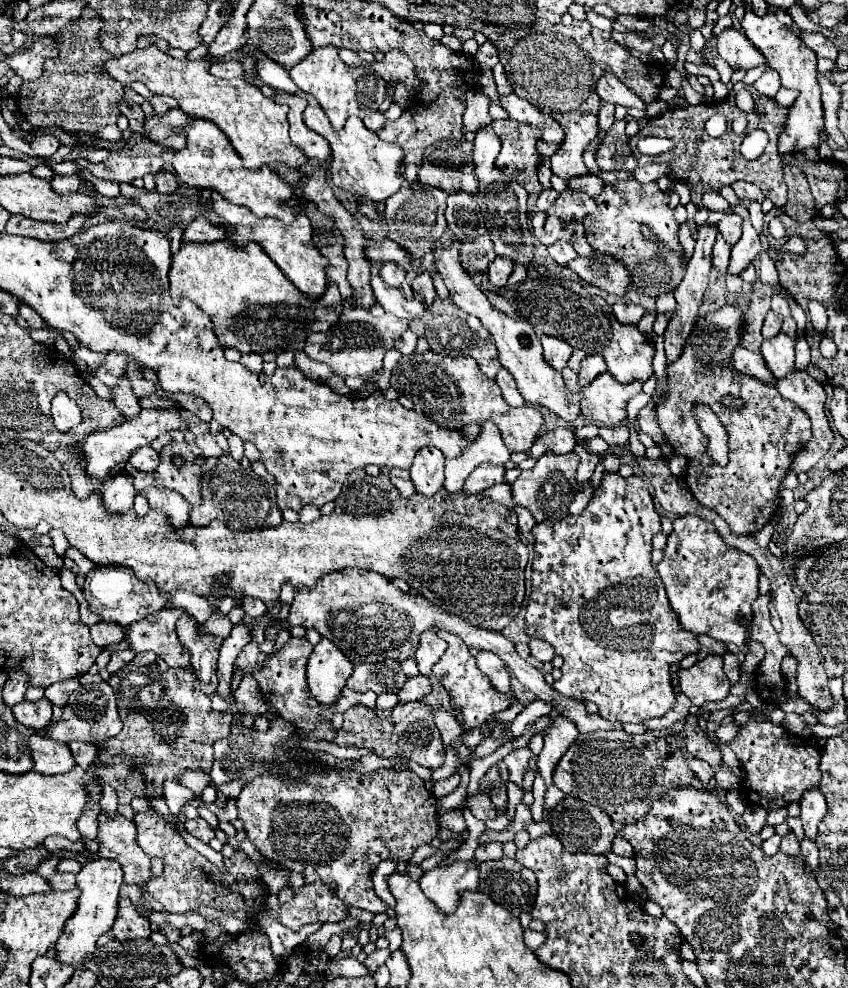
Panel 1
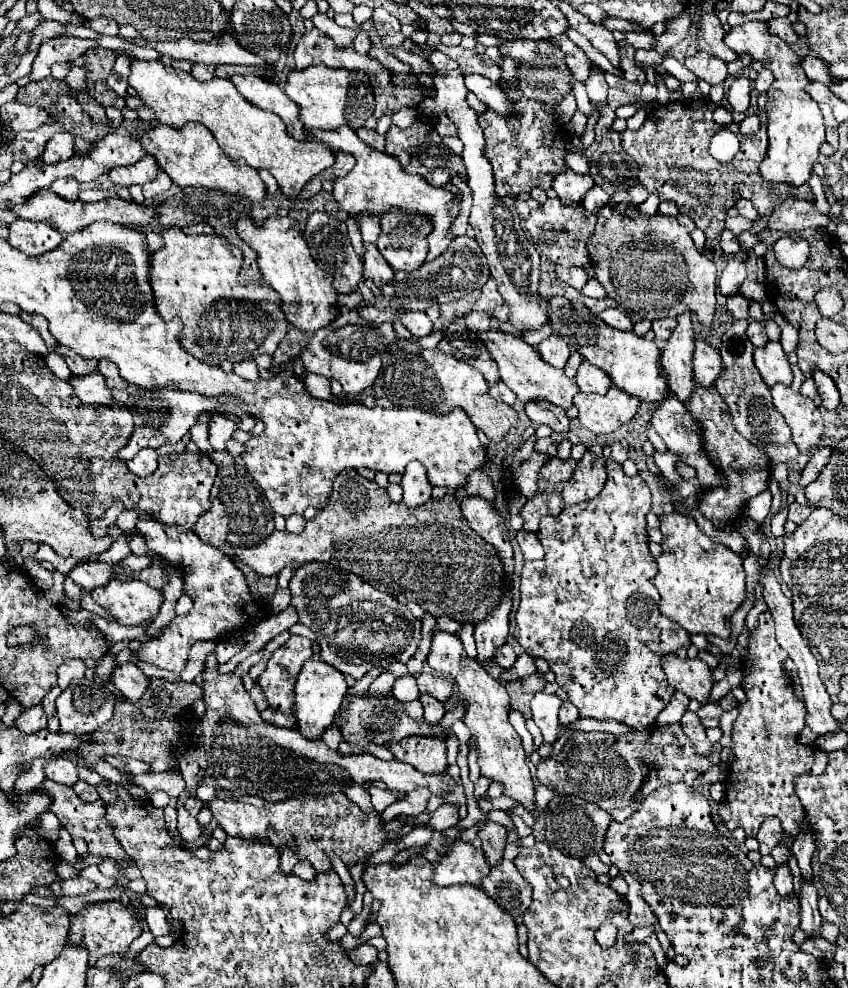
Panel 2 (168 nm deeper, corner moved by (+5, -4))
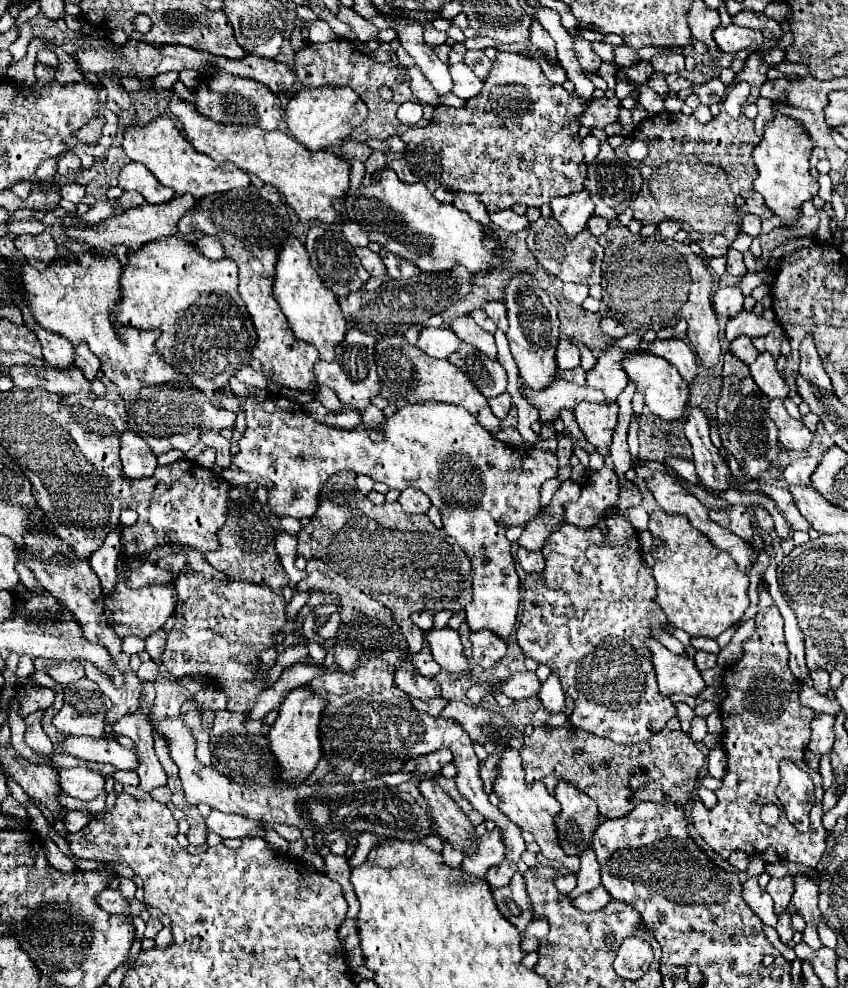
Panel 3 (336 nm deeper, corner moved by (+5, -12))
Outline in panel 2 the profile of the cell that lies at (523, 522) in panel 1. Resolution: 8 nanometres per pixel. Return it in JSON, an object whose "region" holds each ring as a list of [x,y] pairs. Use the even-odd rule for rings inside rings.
{"region":[[[519,530],[517,532],[517,542],[521,546],[521,552],[523,552],[525,560],[539,560],[539,558],[543,558],[543,546],[539,544],[537,534],[527,534],[525,530]]]}

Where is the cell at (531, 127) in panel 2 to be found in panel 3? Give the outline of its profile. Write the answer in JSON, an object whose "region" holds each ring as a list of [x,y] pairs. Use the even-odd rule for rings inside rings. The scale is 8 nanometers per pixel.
{"region":[[[499,52],[479,96],[467,100],[463,108],[437,106],[433,112],[435,124],[425,128],[409,127],[401,139],[410,146],[433,148],[441,156],[443,186],[455,192],[479,192],[479,200],[489,212],[507,210],[517,202],[539,208],[557,196],[583,190],[587,164],[583,160],[579,146],[581,138],[577,134],[579,116],[583,112],[585,102],[575,94],[567,94],[563,86],[551,84],[535,60],[523,58],[519,54]]]}

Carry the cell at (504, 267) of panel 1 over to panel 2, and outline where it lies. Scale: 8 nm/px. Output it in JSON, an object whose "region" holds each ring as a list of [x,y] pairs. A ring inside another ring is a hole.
{"region":[[[489,278],[487,284],[483,286],[483,294],[477,298],[475,302],[475,310],[485,310],[485,312],[493,312],[497,306],[503,304],[503,298],[499,296],[499,290],[495,286],[495,280]]]}

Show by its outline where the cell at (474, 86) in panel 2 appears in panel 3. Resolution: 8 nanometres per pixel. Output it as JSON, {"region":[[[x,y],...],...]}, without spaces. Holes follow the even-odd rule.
{"region":[[[453,64],[449,70],[453,76],[453,94],[459,98],[469,100],[483,90],[483,82],[465,64]]]}

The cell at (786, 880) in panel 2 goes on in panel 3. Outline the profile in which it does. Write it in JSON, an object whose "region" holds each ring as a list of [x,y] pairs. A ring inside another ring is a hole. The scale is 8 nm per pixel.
{"region":[[[783,910],[783,912],[779,914],[779,924],[775,926],[775,930],[777,930],[777,932],[779,932],[779,936],[781,936],[781,942],[785,942],[785,944],[793,938],[791,916],[793,916],[793,914],[789,914],[789,910]]]}

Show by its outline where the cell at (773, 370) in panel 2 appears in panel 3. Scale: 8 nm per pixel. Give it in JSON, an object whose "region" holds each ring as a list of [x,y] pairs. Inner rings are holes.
{"region":[[[769,352],[759,354],[759,358],[753,364],[749,364],[749,370],[751,370],[755,384],[761,388],[761,392],[767,398],[781,398],[783,400],[789,396],[789,386],[777,372],[775,358]]]}

